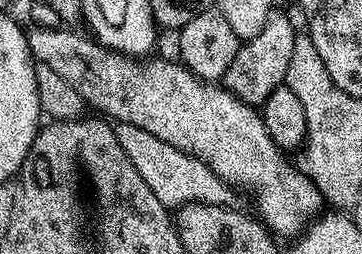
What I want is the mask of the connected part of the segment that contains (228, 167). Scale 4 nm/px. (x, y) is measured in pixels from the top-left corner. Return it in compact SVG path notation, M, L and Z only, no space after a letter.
M29 27L26 32L28 49L32 51L32 58L36 64L50 66L50 70L54 70L54 74L58 74L62 82L70 82L70 86L78 90L89 109L97 108L100 111L97 113L113 121L133 124L154 134L154 138L174 146L177 151L185 152L188 156L196 156L218 179L233 189L245 188L246 191L253 192L257 196L256 208L260 211L259 219L264 227L277 237L295 238L321 215L326 204L324 195L297 167L292 165L291 168L288 165L285 153L272 141L270 134L266 134L263 115L253 105L242 102L219 83L200 80L189 68L185 68L175 59L152 60L153 58L126 56L123 52L113 52L101 47L91 35L83 31L71 32L68 28L71 27Z

